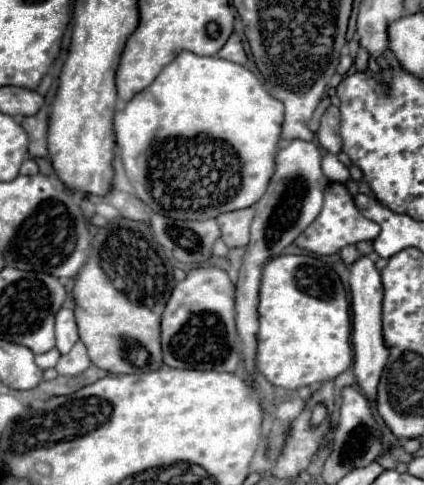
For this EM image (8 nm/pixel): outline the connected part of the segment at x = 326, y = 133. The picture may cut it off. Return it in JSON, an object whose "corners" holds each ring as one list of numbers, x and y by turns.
{"corners":[[330,105,326,109,326,113,320,119,320,129,318,129,318,139,320,145,324,149,328,149,330,153,338,153,342,149,342,141,340,141,340,111,338,107]]}

